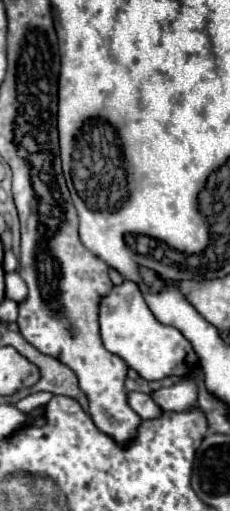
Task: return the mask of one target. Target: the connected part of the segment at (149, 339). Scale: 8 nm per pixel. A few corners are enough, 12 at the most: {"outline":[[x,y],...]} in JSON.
{"outline":[[129,280],[101,300],[105,348],[145,380],[187,376],[197,356]]}

